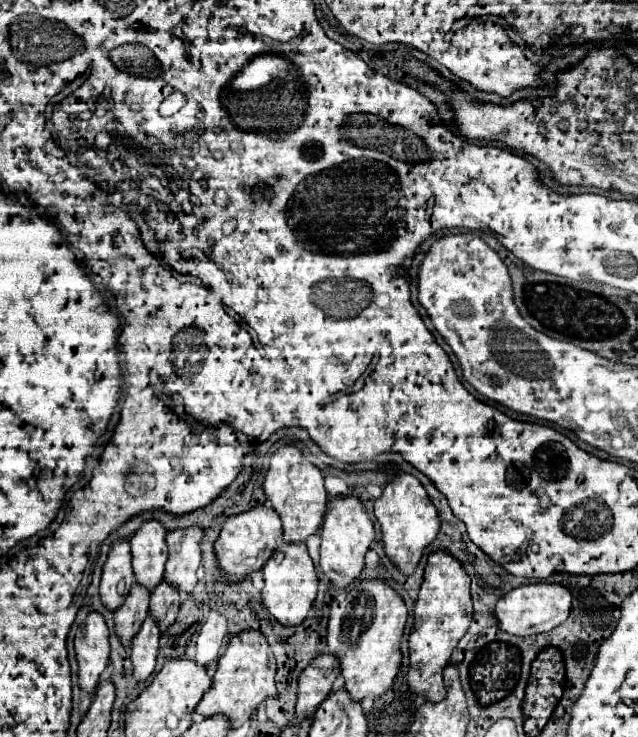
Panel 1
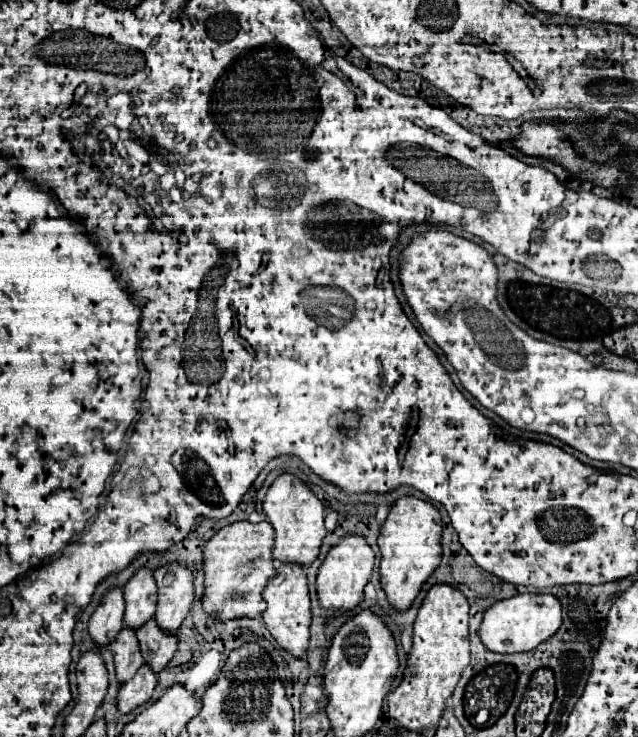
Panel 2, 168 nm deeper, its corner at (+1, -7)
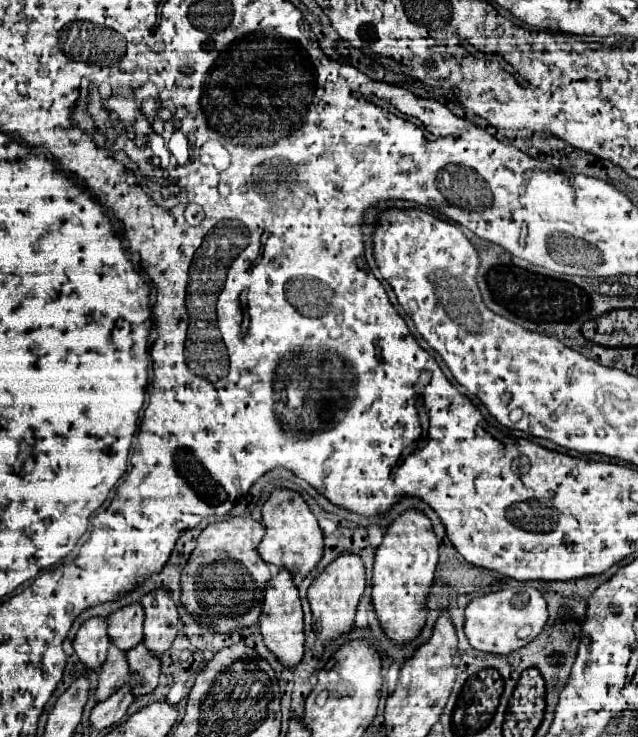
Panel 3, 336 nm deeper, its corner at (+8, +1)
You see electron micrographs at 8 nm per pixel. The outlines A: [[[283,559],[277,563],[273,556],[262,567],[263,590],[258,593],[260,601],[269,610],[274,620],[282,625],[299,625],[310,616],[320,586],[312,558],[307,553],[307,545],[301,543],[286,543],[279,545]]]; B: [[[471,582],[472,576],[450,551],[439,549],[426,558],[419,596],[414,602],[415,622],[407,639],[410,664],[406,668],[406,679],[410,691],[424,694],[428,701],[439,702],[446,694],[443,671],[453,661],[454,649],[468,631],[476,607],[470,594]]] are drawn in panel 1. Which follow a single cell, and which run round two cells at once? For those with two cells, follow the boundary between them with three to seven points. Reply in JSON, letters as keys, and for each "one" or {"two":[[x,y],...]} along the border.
{"A":"one","B":"one"}

